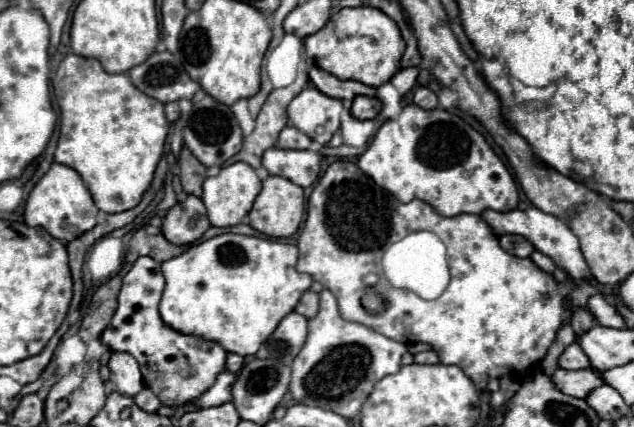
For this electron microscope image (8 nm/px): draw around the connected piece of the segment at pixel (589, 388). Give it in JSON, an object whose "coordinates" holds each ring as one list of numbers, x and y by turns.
{"coordinates":[[558,369,552,377,552,383,566,395,572,397,586,397,590,395,594,389,598,389,598,385,604,385,606,381,602,379,600,373,592,371,592,369,580,369,580,371,566,371,566,369]]}

